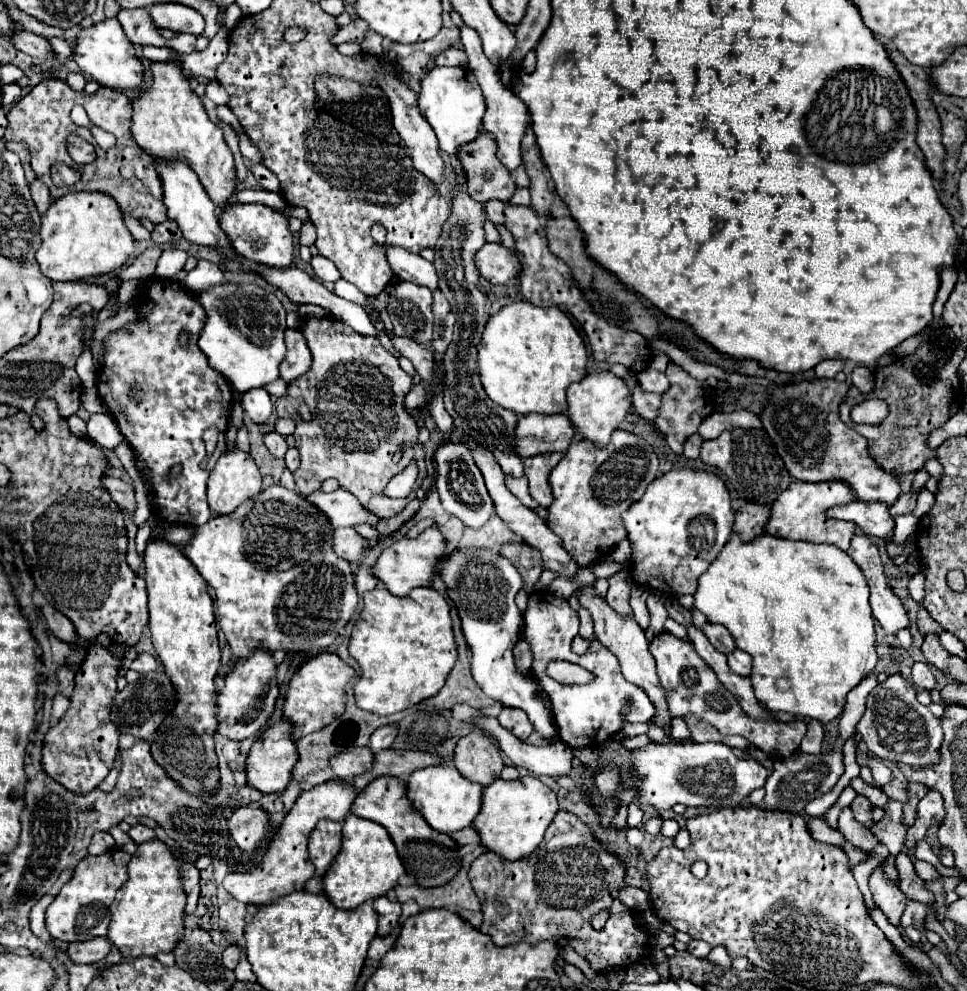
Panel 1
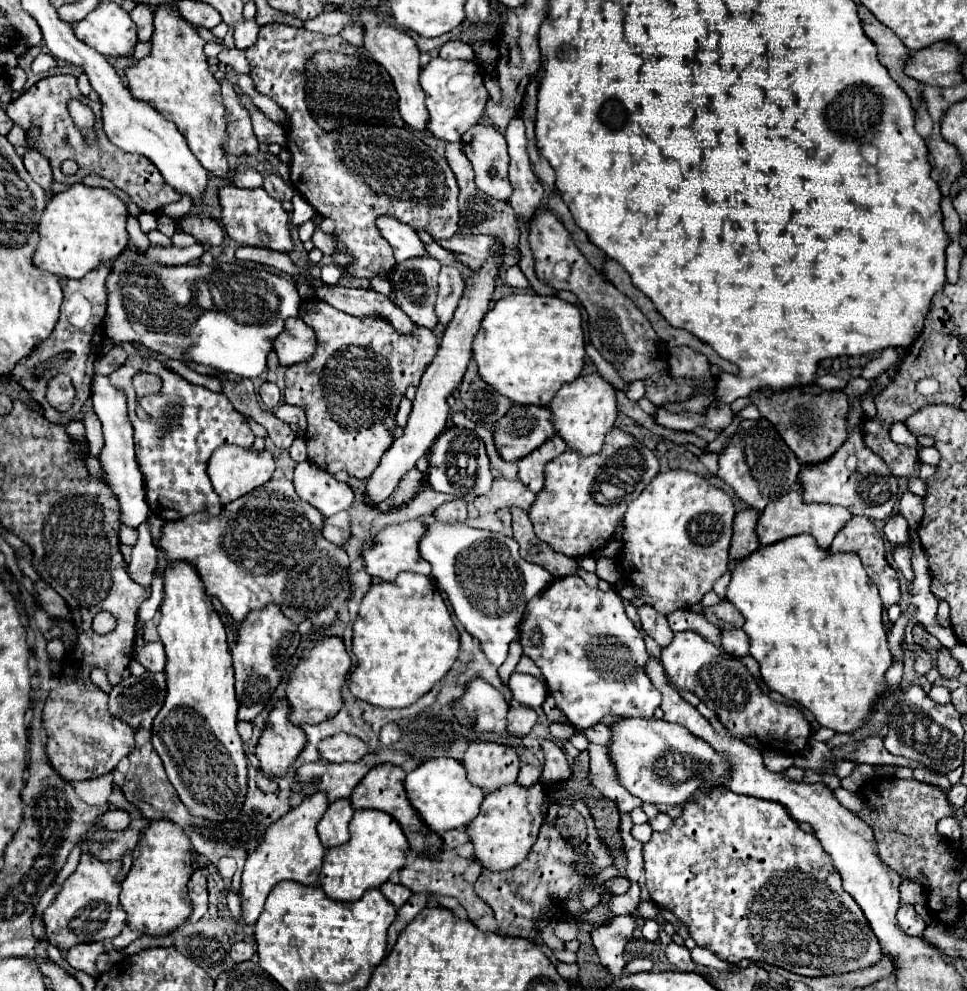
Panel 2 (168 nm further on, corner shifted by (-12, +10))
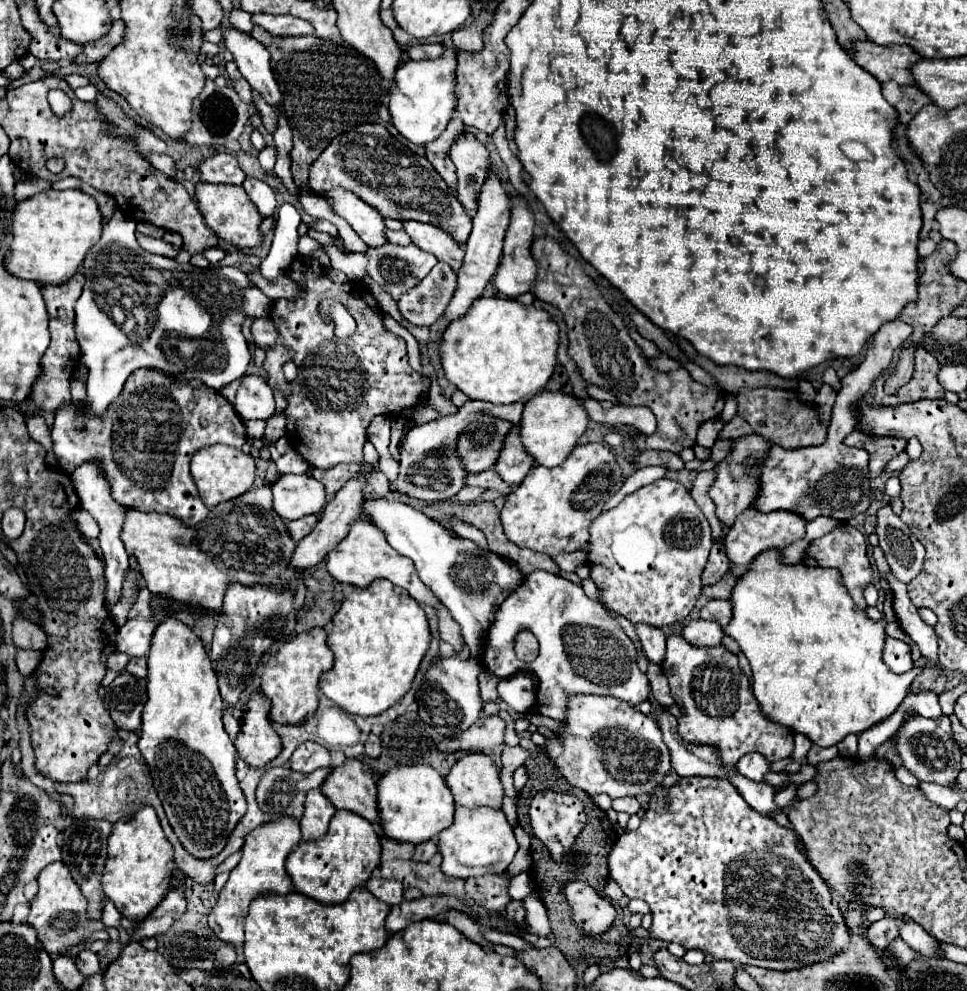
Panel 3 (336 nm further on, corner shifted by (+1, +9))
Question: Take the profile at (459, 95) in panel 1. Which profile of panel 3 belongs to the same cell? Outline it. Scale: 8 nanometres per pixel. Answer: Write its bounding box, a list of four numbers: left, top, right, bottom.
[389,48,457,144]

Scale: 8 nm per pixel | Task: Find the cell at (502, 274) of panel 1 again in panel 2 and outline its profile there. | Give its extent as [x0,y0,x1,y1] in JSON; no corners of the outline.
[438,235,498,269]

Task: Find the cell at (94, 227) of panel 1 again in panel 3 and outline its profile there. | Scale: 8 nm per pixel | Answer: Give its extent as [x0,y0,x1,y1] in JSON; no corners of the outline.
[5,190,101,284]

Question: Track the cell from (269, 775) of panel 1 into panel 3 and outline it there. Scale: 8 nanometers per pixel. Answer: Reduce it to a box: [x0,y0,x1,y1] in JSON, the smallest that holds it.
[235,694,281,768]

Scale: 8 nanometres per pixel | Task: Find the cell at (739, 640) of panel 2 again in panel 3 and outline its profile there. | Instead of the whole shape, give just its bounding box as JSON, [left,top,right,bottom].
[683,620,725,646]

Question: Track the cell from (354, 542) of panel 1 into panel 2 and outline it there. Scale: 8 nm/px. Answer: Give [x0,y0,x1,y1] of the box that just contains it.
[322,511,350,545]

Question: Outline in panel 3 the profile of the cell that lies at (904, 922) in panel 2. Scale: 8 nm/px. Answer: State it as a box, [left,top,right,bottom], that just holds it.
[867,918,899,950]

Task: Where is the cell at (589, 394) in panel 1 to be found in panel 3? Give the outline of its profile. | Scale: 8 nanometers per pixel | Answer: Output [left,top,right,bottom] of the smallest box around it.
[519,390,589,466]

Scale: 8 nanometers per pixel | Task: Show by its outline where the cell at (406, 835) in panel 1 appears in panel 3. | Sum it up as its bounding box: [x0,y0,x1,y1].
[321,760,381,822]

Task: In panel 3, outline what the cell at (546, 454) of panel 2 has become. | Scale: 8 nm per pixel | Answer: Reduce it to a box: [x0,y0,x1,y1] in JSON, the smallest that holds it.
[493,430,535,488]

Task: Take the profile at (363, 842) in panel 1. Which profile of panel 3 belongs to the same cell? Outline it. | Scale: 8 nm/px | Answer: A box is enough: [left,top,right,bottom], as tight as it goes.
[287,810,381,904]

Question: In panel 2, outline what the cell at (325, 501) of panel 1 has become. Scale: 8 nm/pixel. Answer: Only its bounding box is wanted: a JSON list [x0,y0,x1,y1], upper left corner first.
[292,461,354,517]

